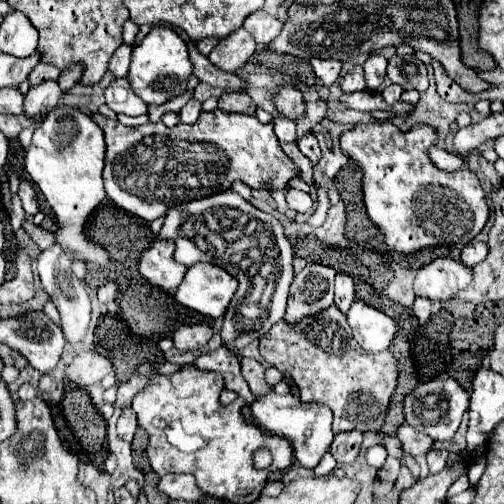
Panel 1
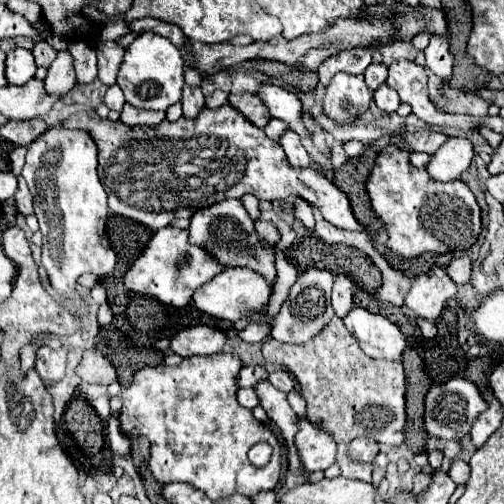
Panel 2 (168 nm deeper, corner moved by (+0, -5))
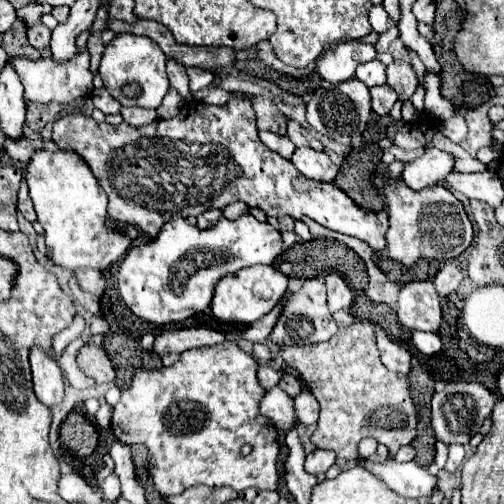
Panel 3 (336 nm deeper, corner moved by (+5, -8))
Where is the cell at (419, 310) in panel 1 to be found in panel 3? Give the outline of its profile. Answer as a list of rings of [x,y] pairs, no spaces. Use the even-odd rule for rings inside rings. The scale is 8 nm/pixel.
[[[412,332],[412,342],[422,354],[438,354],[442,348],[440,336],[434,332]]]

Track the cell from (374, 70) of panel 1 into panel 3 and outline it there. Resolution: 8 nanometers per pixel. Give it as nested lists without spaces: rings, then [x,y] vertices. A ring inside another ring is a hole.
[[[370,60],[366,64],[360,64],[356,68],[356,78],[362,80],[368,88],[386,84],[386,66],[378,60]]]

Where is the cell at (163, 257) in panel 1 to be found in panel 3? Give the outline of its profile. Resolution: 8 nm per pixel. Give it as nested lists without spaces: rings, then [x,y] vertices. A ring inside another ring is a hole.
[[[250,214],[238,220],[220,218],[220,222],[208,230],[198,230],[176,216],[162,226],[156,238],[128,252],[118,270],[118,288],[126,306],[138,318],[154,324],[182,322],[208,308],[216,280],[248,266],[272,264],[280,252],[280,232]]]

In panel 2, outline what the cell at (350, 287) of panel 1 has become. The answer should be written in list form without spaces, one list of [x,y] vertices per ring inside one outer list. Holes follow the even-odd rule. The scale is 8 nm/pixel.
[[[337,275],[335,279],[333,309],[337,317],[345,317],[353,309],[353,281],[345,275]]]

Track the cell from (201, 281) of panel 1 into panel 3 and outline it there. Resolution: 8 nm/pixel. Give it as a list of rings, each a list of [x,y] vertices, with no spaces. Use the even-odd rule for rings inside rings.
[[[250,266],[236,274],[220,278],[220,282],[214,288],[210,310],[218,320],[252,324],[254,320],[268,314],[282,300],[286,288],[288,288],[288,278],[282,272],[274,270],[272,266]]]

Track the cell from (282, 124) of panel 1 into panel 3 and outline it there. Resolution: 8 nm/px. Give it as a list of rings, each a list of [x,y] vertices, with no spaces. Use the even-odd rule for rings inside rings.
[[[310,146],[296,148],[294,156],[290,162],[310,180],[320,180],[320,182],[332,182],[334,176],[338,174],[338,166],[330,160],[326,152],[312,150]]]

